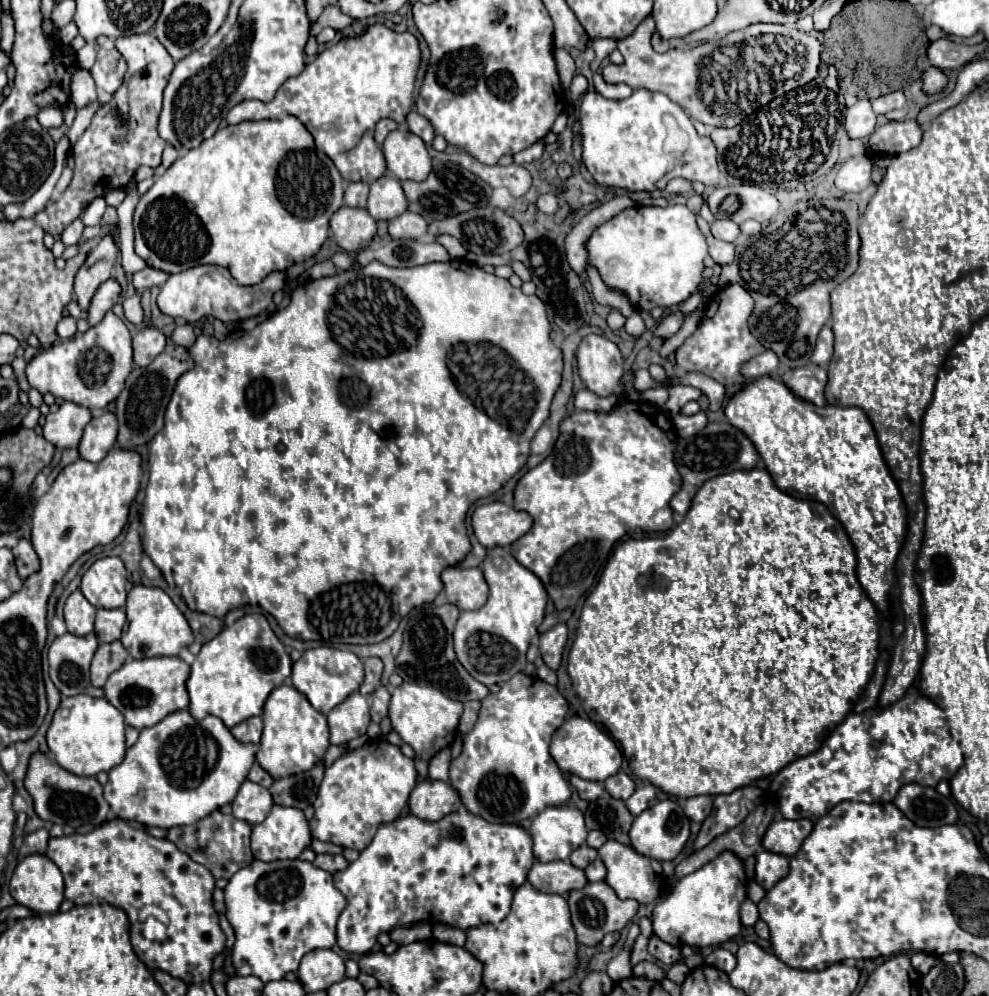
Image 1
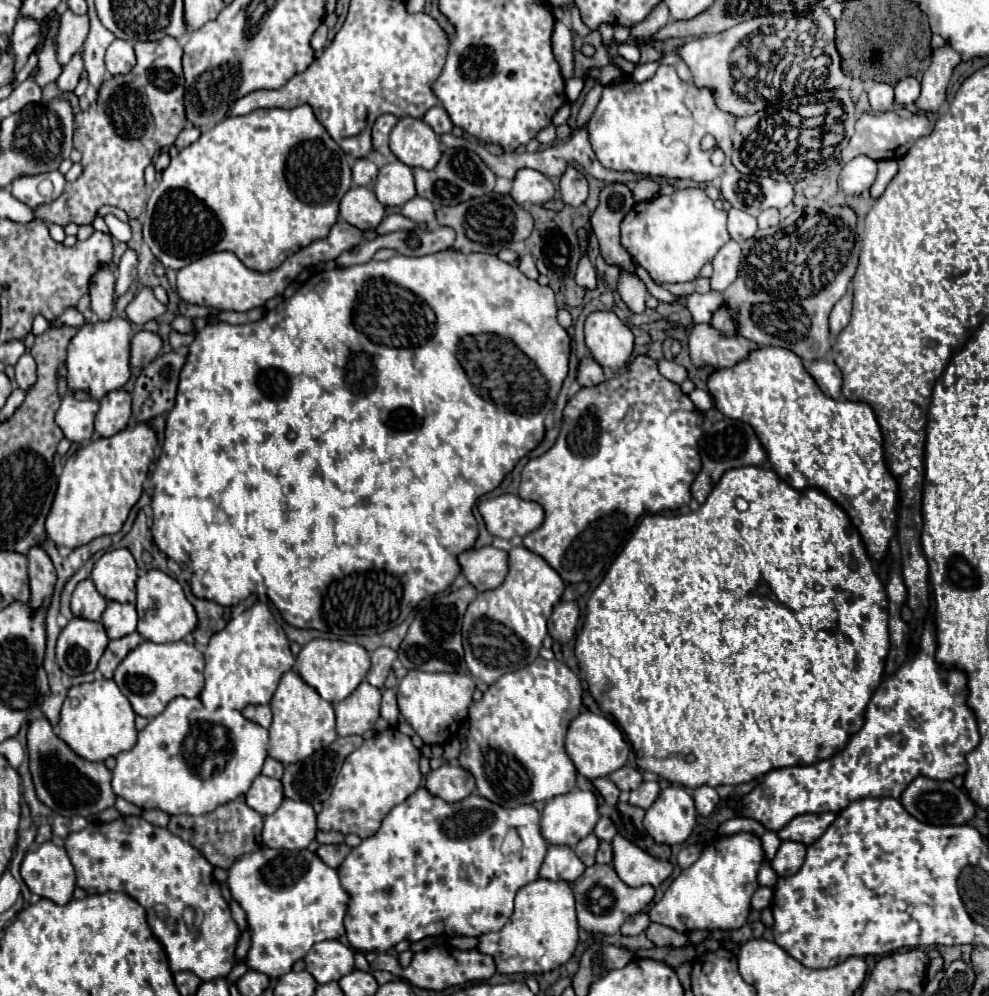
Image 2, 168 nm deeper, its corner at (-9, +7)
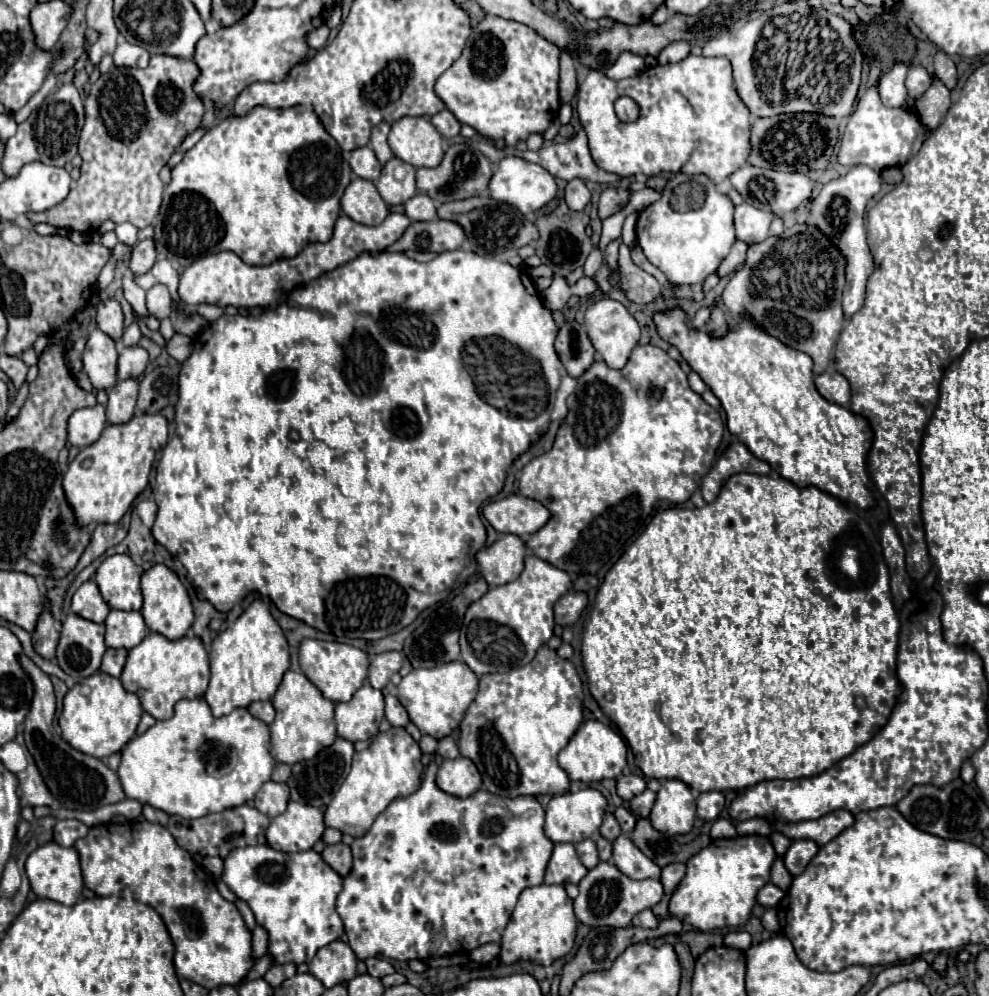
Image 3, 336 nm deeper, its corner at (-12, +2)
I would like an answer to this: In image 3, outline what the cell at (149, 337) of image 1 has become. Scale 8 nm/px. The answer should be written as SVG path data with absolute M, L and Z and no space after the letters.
M140 346L124 348L120 350L118 356L118 380L128 380L128 378L138 378L148 366L148 352Z

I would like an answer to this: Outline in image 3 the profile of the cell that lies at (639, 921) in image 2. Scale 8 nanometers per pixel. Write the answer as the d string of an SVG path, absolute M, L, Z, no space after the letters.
M642 910L632 918L632 926L640 926L640 928L656 928L658 920L652 914L652 910Z

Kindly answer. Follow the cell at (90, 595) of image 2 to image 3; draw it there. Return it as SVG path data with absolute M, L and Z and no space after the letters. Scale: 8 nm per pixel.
M94 580L84 582L76 594L72 596L72 612L76 612L78 616L92 620L96 624L102 624L110 612L108 604L102 600L100 590L96 586Z

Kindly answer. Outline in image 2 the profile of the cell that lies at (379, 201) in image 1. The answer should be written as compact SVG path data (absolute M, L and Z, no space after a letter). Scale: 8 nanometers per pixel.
M401 161L387 163L379 169L377 183L373 187L377 199L385 207L401 207L415 197L413 171Z

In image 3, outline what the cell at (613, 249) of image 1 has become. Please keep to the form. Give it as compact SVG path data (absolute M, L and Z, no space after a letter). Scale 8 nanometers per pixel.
M700 174L690 180L698 180L706 188L706 200L702 208L690 210L690 212L676 212L670 206L672 188L678 184L676 180L670 180L660 200L650 204L646 210L640 212L636 234L638 242L646 254L646 258L666 274L666 278L672 284L696 284L704 282L706 276L718 270L720 262L728 256L730 246L734 242L734 204L726 194L720 194L714 188L714 182Z

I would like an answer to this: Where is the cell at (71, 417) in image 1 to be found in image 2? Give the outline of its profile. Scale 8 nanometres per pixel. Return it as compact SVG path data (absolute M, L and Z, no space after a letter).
M67 393L61 401L61 407L57 409L55 421L65 433L69 441L85 443L87 439L93 439L93 419L99 409L99 403L93 399L79 399Z

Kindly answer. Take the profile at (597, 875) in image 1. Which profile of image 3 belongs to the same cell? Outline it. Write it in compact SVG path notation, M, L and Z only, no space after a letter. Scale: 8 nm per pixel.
M598 836L596 838L596 846L598 846L598 856L600 856L600 860L610 860L612 858L612 842L610 840L606 840L604 836Z

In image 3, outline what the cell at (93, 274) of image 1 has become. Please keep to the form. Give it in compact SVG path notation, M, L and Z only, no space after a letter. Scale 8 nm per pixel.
M102 298L98 302L98 314L96 314L96 322L98 328L108 334L114 342L118 342L122 338L122 330L124 330L124 316L122 316L122 308L116 300L112 298Z

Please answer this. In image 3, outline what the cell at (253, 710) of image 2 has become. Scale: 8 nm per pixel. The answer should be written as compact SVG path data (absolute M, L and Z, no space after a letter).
M252 702L252 704L248 706L248 712L250 712L254 718L264 720L266 724L272 724L272 718L274 718L272 702Z

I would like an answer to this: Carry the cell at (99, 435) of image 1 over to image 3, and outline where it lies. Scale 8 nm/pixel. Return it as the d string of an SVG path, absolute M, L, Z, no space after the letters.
M128 378L124 382L118 382L110 390L110 400L106 406L106 418L110 424L122 424L128 422L134 416L138 398L138 380Z

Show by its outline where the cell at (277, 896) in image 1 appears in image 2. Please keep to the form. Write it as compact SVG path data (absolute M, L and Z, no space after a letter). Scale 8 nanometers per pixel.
M263 847L235 861L227 883L233 899L247 913L251 947L245 963L249 969L265 973L271 979L289 973L293 963L303 959L315 943L345 935L343 919L351 895L341 887L337 871L309 849L287 851Z

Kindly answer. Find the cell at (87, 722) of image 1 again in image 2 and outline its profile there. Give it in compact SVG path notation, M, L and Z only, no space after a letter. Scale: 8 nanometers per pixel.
M113 679L75 685L69 689L61 709L59 737L73 749L73 753L87 761L105 761L107 757L117 757L119 753L133 749L137 743L135 711Z

